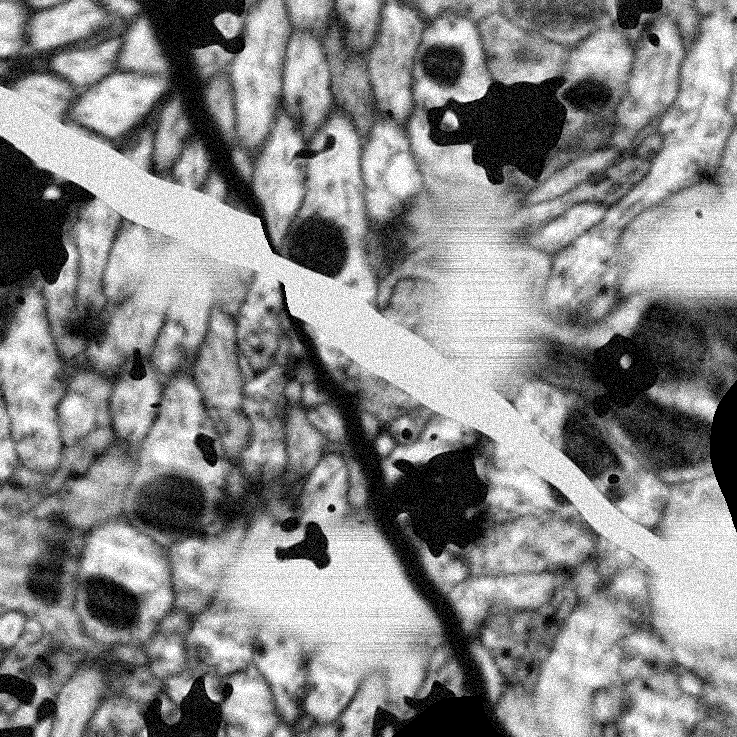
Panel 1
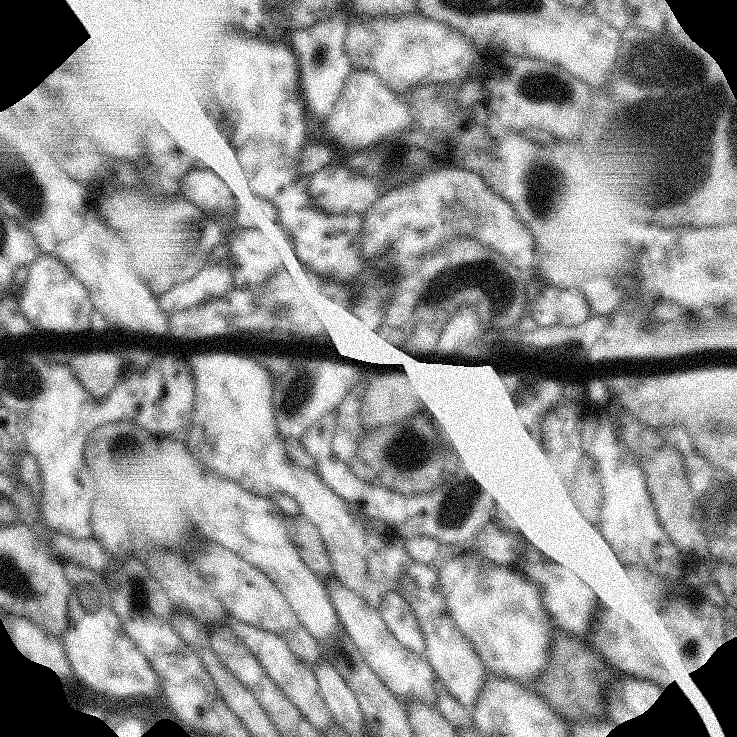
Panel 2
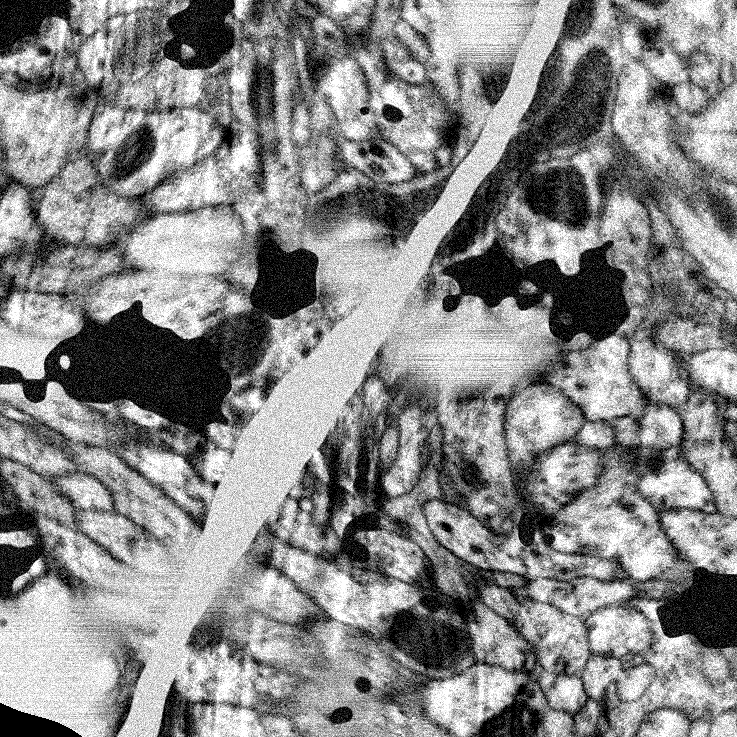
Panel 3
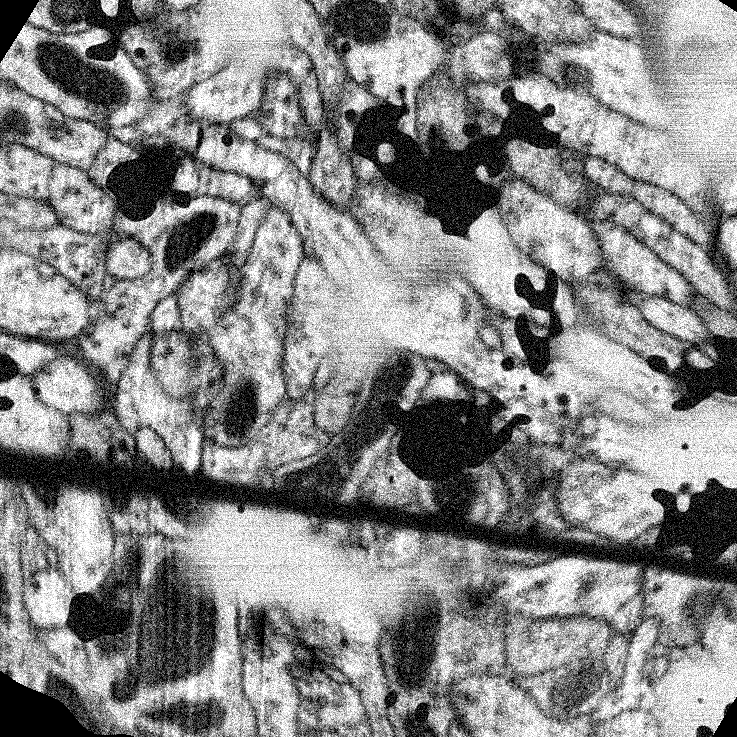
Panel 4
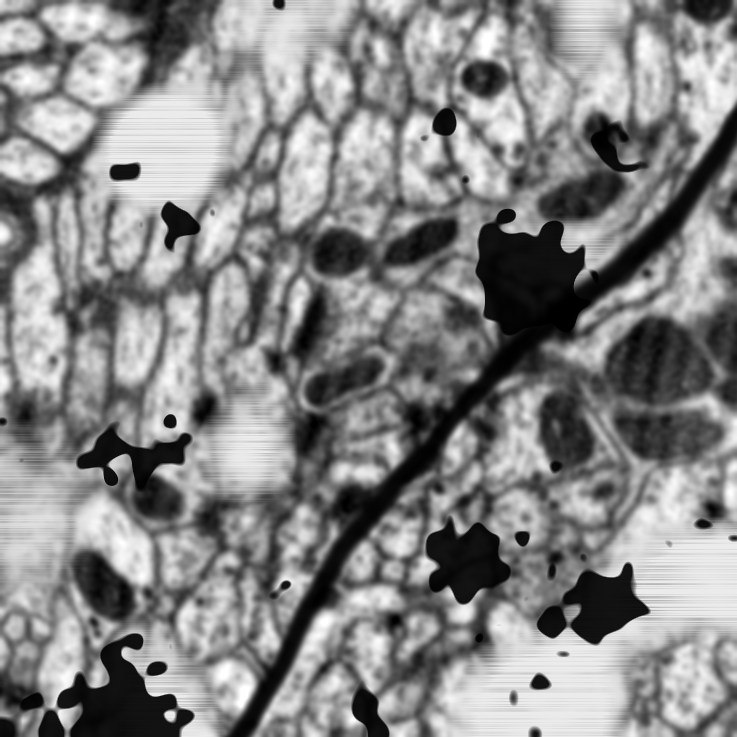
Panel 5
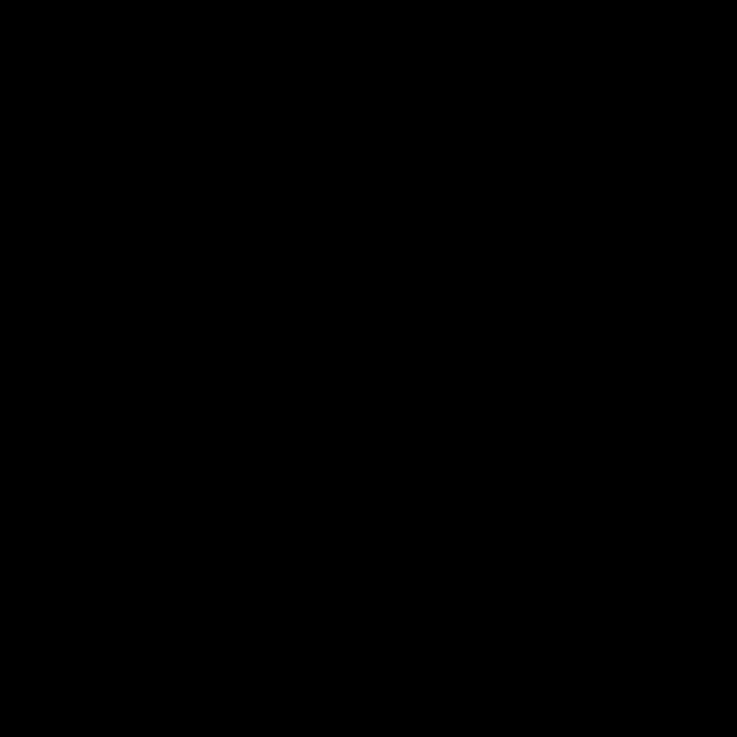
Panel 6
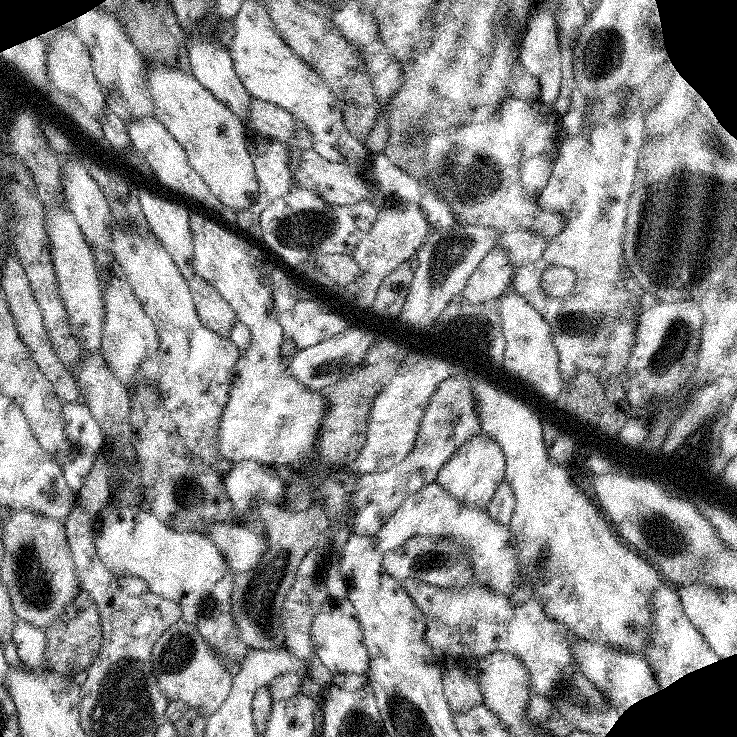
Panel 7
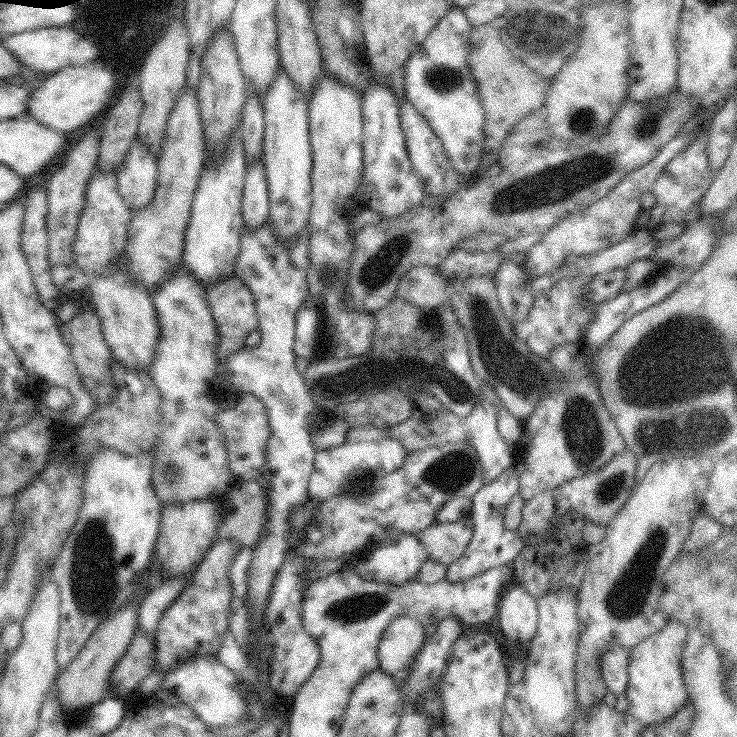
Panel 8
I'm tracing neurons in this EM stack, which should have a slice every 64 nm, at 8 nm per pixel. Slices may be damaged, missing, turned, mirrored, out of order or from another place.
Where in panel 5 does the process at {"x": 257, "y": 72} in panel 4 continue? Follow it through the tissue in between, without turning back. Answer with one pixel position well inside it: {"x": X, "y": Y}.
{"x": 234, "y": 690}

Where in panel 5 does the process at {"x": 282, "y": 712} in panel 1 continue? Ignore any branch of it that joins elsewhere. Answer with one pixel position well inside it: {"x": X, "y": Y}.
{"x": 258, "y": 631}

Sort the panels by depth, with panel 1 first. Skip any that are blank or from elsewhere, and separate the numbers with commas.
1, 3, 5, 8, 4, 2, 7

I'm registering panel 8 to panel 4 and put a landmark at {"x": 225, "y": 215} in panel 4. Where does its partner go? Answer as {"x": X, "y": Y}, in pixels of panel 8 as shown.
{"x": 317, "y": 596}

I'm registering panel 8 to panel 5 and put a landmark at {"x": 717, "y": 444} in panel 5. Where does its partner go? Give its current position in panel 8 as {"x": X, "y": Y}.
{"x": 718, "y": 438}

